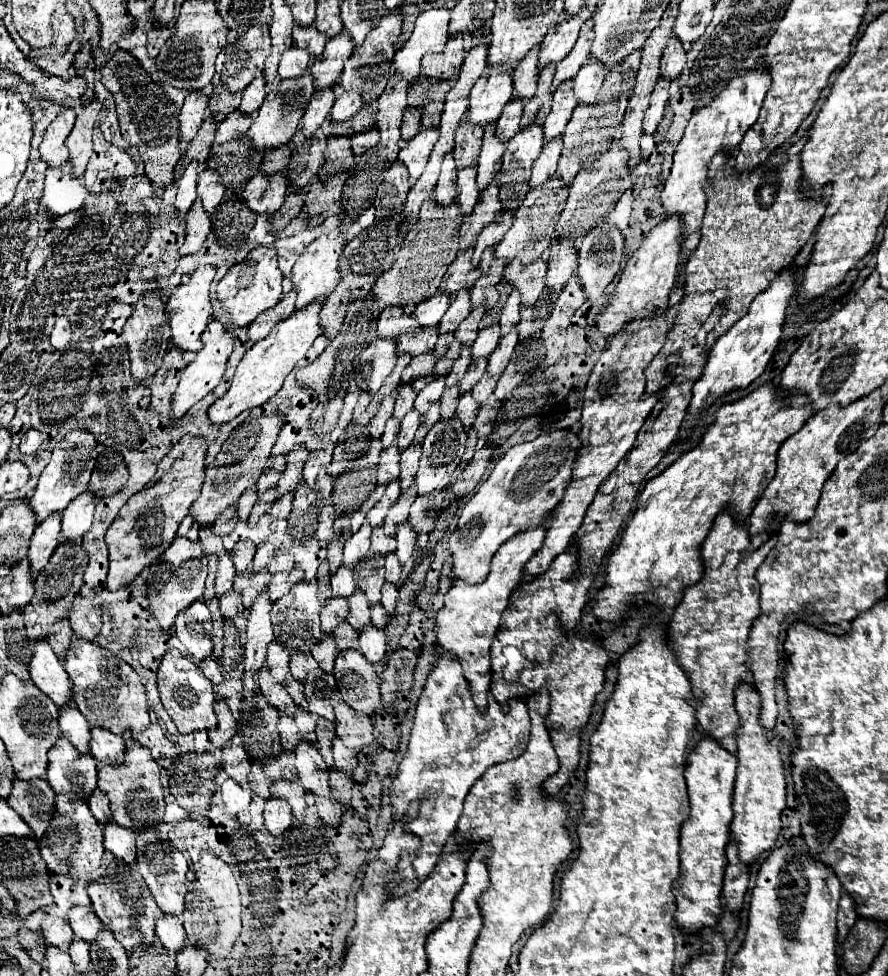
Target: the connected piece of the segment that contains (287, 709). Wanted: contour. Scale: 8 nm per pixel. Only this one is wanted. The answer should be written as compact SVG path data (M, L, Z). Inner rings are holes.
M263 667L259 673L259 683L261 683L261 693L267 697L267 701L281 713L293 717L297 713L297 705L295 701L289 697L289 693L285 691L285 687L277 681L273 681L273 677L269 675L269 669Z

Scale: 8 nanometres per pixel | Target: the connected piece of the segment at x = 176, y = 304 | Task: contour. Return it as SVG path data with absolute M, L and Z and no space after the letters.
M213 265L199 267L199 269L191 275L189 283L179 285L179 287L173 289L173 295L171 295L169 301L167 301L165 311L167 311L167 317L169 317L167 323L169 323L169 327L171 327L171 343L173 343L175 347L179 347L181 351L193 351L193 353L197 353L197 351L203 347L199 335L205 331L205 327L207 327L207 323L209 323L209 317L211 317L209 283L213 281L213 277L215 277L215 267L213 267Z

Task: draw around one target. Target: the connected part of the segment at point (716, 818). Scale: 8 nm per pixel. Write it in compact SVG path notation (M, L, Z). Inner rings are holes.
M703 733L697 745L687 755L687 791L691 815L681 827L681 875L673 887L677 899L675 921L685 933L697 933L701 927L715 925L723 911L719 901L723 887L723 873L727 865L725 847L729 843L729 825L733 819L733 783L737 775L737 757L725 751L717 739Z

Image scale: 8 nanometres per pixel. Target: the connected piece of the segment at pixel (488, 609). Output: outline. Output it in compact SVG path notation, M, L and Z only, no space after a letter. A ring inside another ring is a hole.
M549 511L549 515L545 515L545 519L537 527L529 527L529 531L521 531L521 535L513 535L509 543L503 543L497 555L493 557L491 571L483 583L469 585L469 583L455 581L449 593L445 595L445 607L437 613L437 619L435 619L437 643L445 651L461 659L465 677L473 691L473 701L481 711L485 711L487 707L487 693L491 683L491 643L499 631L501 613L509 605L509 595L513 593L513 589L519 585L523 577L525 563L541 549L541 543L545 539L545 527L549 525L547 521L551 517L553 517L553 511Z

